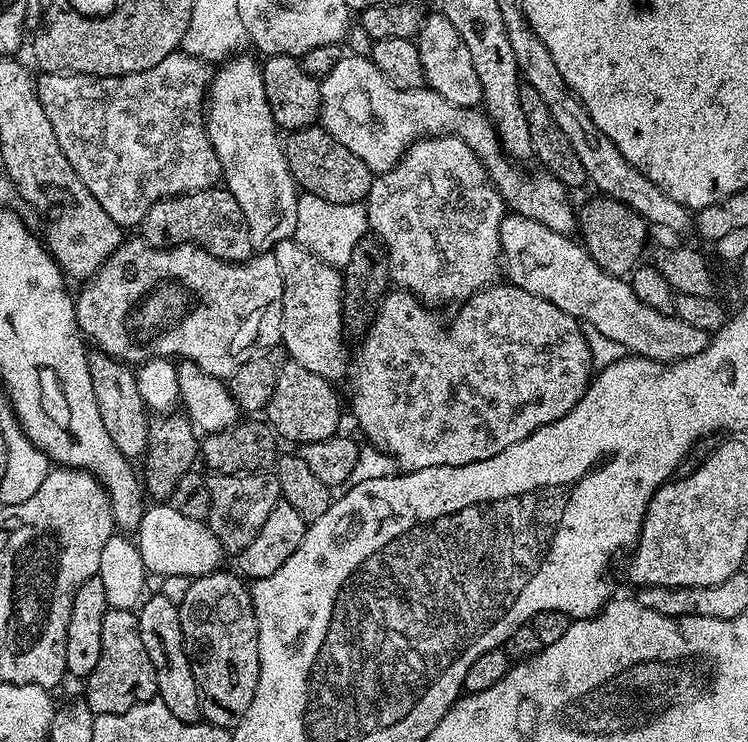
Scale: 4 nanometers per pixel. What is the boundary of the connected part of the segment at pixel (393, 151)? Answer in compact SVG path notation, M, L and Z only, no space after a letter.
M341 55L338 66L334 66L334 70L330 70L330 74L326 74L320 80L318 120L330 135L338 142L342 142L342 146L346 146L346 150L350 150L350 154L358 154L358 158L362 158L362 162L366 162L366 166L373 174L393 168L403 158L404 151L420 140L426 140L429 136L447 136L449 134L457 136L462 142L466 142L466 146L470 146L470 150L474 150L474 154L488 171L488 177L500 191L505 205L515 215L525 216L534 222L542 222L542 226L565 234L571 233L577 227L577 213L574 211L574 206L572 210L572 204L568 201L569 189L543 170L523 172L520 169L523 167L519 163L513 162L505 156L504 149L500 146L500 139L496 137L496 128L483 111L476 108L454 106L427 86L421 86L414 90L398 90L390 82L386 82L386 78L382 78L382 74L368 56Z

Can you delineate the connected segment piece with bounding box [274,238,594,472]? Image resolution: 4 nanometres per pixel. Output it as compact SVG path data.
M295 238L278 242L274 255L278 262L278 270L282 270L282 286L284 287L282 290L282 347L284 351L295 363L306 366L306 370L314 370L314 374L333 382L339 382L348 372L348 400L346 396L346 404L347 407L348 404L352 407L352 416L360 423L360 428L364 431L363 439L367 443L375 444L383 452L389 452L396 459L397 469L404 472L426 470L430 466L450 466L453 468L486 458L494 458L494 454L506 450L506 446L514 446L514 442L522 442L522 438L534 434L534 430L552 424L556 420L561 420L584 397L584 392L588 389L594 375L590 346L586 342L580 321L575 320L570 314L566 314L566 310L558 310L558 306L554 306L554 302L546 302L546 298L538 298L538 294L530 294L526 290L507 282L493 283L491 286L485 286L479 292L469 296L457 307L460 309L457 310L452 325L445 332L440 329L440 324L436 321L435 314L432 313L435 311L429 305L423 304L410 292L389 291L380 301L376 317L372 319L372 324L369 325L367 332L359 341L359 344L361 343L360 353L353 358L352 365L348 368L348 352L344 349L346 329L342 312L344 282L341 273L326 262L322 262L322 258L318 258L310 250L303 248Z

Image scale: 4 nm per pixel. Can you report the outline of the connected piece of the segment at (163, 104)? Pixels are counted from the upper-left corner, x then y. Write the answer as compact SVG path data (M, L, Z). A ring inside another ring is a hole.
M177 50L162 58L158 66L150 66L150 70L142 70L125 76L84 76L80 72L66 72L63 74L52 74L48 79L48 96L46 92L46 107L50 126L54 126L54 138L58 138L58 146L62 154L66 154L66 162L82 178L86 190L98 198L98 206L110 214L110 218L121 229L131 226L138 226L142 218L146 218L146 210L154 206L154 202L165 200L171 196L181 196L187 192L197 192L203 188L215 188L221 183L220 163L216 157L214 146L210 146L208 129L206 127L206 93L210 83L210 68L203 64L201 57L196 54L189 54L183 50Z

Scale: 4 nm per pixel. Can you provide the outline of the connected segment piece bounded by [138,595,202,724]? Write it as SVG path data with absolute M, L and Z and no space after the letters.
M149 595L138 608L138 634L142 634L146 654L150 654L150 666L154 666L156 696L166 702L166 710L170 710L170 714L174 714L178 722L201 723L200 691L198 682L194 682L194 670L190 670L190 658L184 649L177 604L162 595Z

